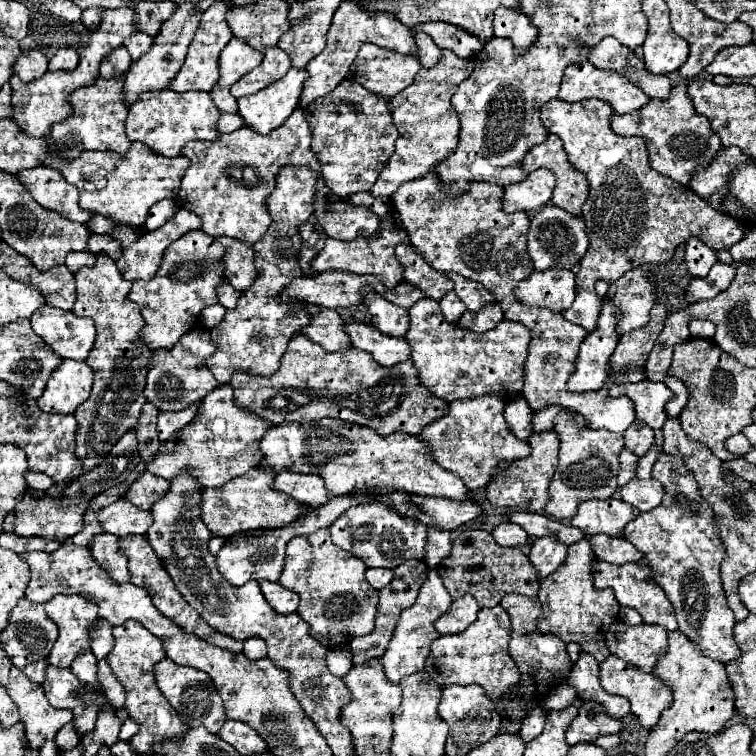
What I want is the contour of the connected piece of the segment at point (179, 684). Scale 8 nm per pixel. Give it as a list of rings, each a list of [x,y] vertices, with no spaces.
[[[163,659],[155,665],[155,681],[157,681],[157,687],[163,691],[165,699],[171,703],[171,707],[177,711],[177,715],[187,727],[203,725],[211,733],[217,733],[227,721],[219,693],[215,691],[211,677],[207,673],[195,671],[193,667],[179,667],[171,659]]]

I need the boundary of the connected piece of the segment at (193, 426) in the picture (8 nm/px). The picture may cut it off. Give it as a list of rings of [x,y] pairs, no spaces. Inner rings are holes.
[[[221,385],[203,397],[193,421],[171,437],[173,447],[169,447],[169,441],[161,443],[153,461],[147,463],[147,471],[163,479],[173,479],[181,471],[191,471],[191,475],[203,487],[221,487],[229,479],[239,477],[259,465],[259,459],[263,457],[259,453],[259,441],[269,427],[271,425],[261,421],[257,415],[235,407],[231,385]]]

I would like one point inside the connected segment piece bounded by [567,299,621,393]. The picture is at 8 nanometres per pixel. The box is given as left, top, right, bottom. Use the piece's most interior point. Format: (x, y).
(591, 372)

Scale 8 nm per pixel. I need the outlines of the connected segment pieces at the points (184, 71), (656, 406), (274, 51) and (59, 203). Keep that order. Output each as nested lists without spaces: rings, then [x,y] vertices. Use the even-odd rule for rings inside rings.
[[[213,3],[201,17],[201,23],[197,27],[197,33],[191,41],[191,47],[187,51],[187,57],[183,61],[183,67],[179,69],[179,73],[169,81],[169,89],[173,91],[211,91],[211,87],[215,87],[217,79],[219,79],[219,67],[217,67],[217,59],[219,59],[219,53],[221,49],[229,43],[229,39],[233,37],[231,35],[231,29],[227,27],[227,21],[225,21],[225,13],[227,13],[229,5],[227,3]]]
[[[639,381],[639,383],[623,383],[611,387],[609,395],[627,395],[635,403],[637,419],[641,419],[651,429],[661,429],[667,415],[665,403],[673,397],[673,393],[663,383]]]
[[[271,47],[271,51],[267,51],[267,55],[263,57],[261,65],[255,67],[253,71],[249,71],[243,79],[239,79],[231,87],[231,95],[235,99],[239,99],[243,95],[253,95],[253,93],[265,89],[267,85],[275,83],[277,79],[281,79],[289,67],[291,67],[291,63],[287,59],[287,53],[279,51],[279,47]]]
[[[39,165],[33,169],[23,169],[15,177],[41,207],[57,211],[59,215],[77,223],[85,223],[93,217],[89,211],[79,211],[77,187],[69,185],[57,169]]]

